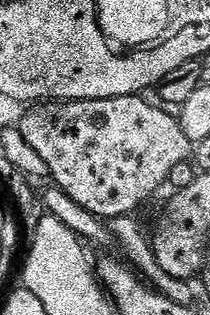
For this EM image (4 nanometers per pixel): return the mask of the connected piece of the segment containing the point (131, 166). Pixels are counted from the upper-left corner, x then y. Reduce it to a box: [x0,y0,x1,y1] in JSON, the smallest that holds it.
[18,94,194,220]

